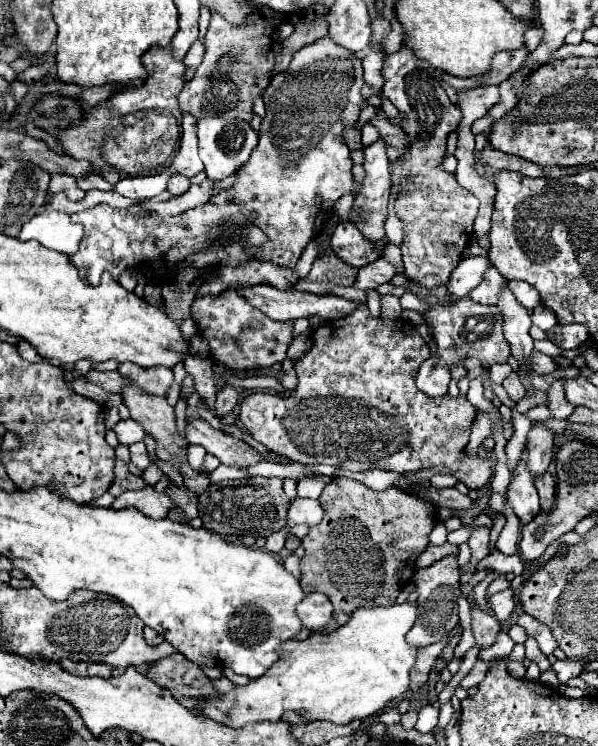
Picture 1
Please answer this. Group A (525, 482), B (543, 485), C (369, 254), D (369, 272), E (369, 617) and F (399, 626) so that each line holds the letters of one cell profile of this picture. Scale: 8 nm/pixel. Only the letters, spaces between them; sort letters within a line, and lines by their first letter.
A
B
C
D
E F

